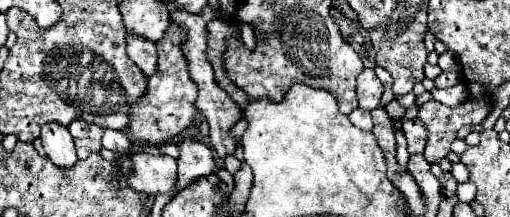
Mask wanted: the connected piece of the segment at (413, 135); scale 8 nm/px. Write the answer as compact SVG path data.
M418 118L406 120L402 126L402 132L406 134L406 140L408 140L408 152L422 154L424 146L426 146L426 128L422 126L422 122Z

